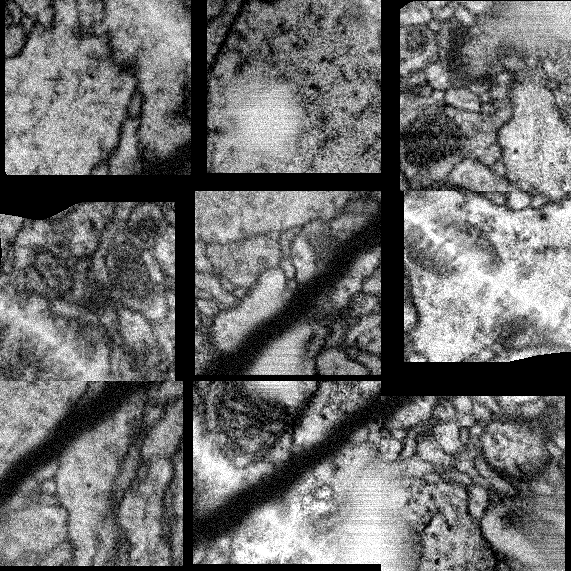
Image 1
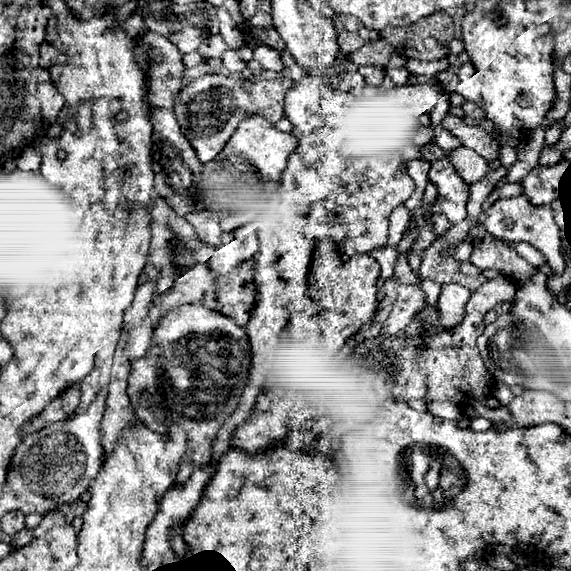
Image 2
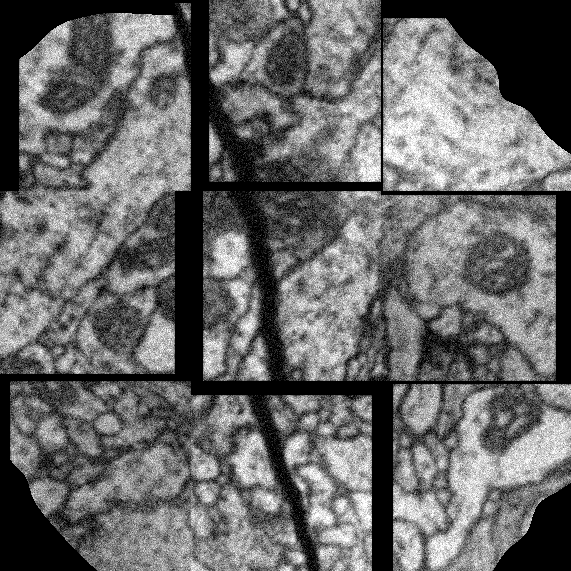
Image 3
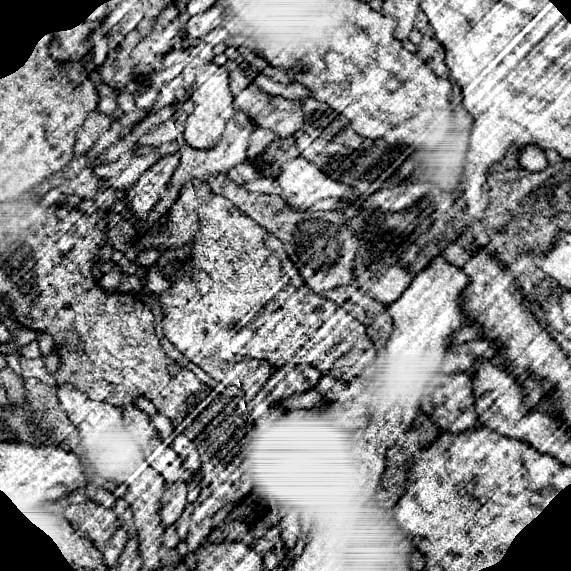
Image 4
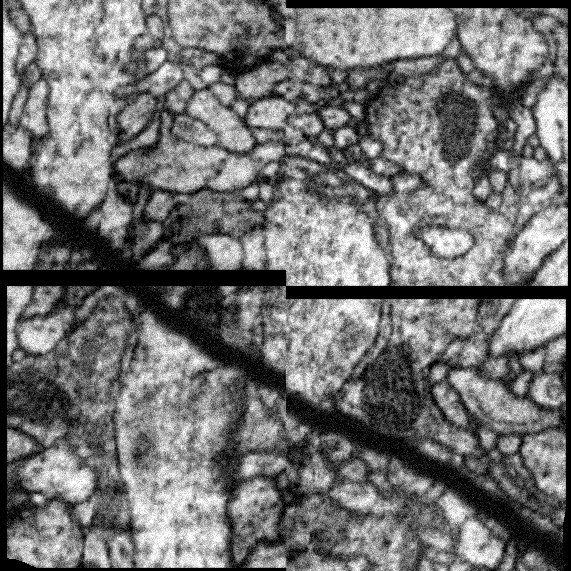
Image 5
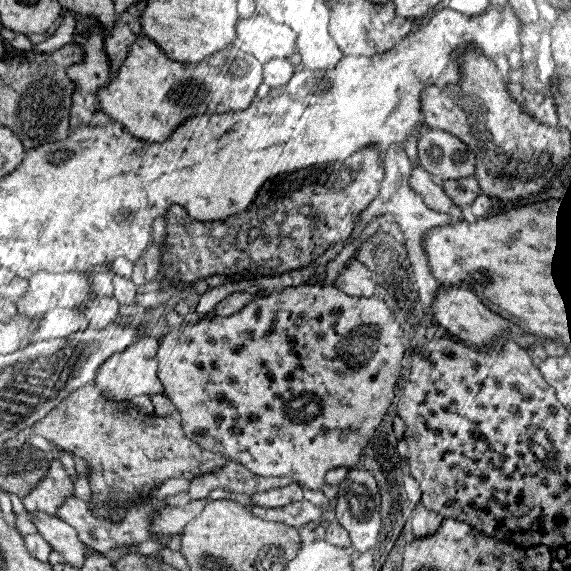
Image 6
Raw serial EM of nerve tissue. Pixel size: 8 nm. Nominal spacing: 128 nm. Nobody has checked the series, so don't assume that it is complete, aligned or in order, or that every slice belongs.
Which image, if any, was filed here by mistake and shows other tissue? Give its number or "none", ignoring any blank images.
6

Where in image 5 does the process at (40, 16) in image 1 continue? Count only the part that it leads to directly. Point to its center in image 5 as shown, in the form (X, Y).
(12, 149)

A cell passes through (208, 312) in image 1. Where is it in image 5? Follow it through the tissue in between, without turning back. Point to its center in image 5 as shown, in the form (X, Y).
(332, 118)

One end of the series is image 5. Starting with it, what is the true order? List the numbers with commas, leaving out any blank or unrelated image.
5, 4, 3, 2, 1

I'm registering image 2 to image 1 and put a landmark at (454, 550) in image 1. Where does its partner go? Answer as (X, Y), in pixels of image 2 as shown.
(458, 367)

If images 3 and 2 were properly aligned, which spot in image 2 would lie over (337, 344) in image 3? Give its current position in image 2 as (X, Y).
(352, 296)

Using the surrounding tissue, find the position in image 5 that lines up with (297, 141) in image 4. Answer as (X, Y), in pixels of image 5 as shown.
(179, 220)

